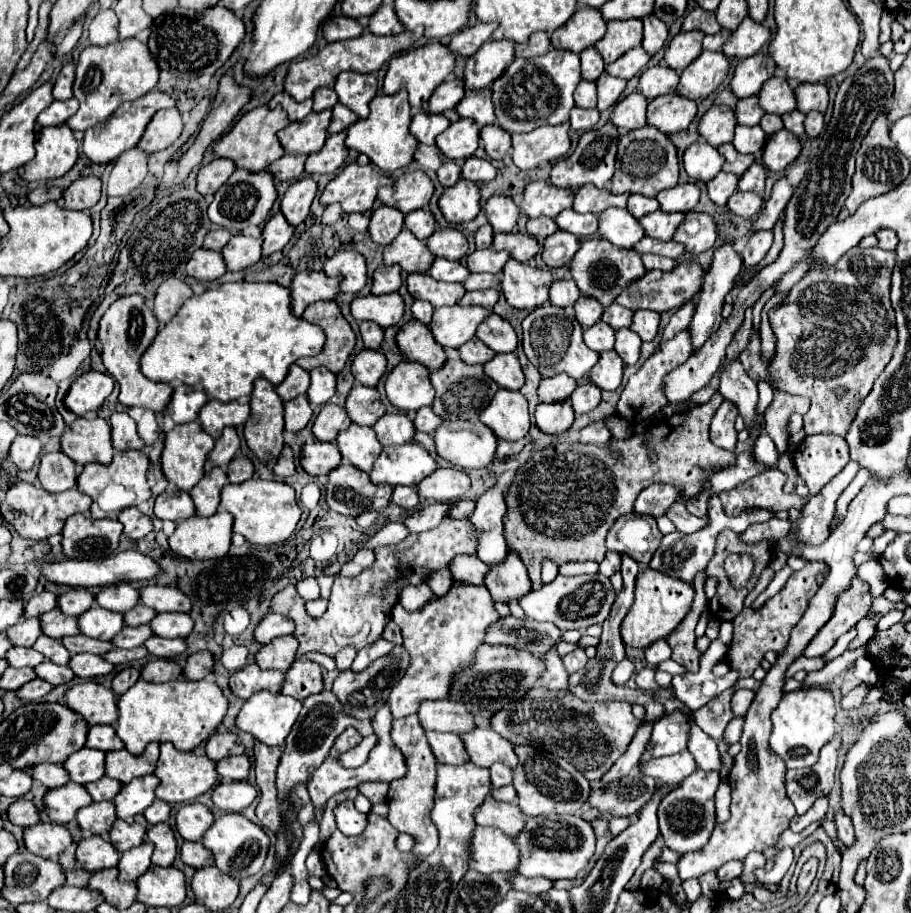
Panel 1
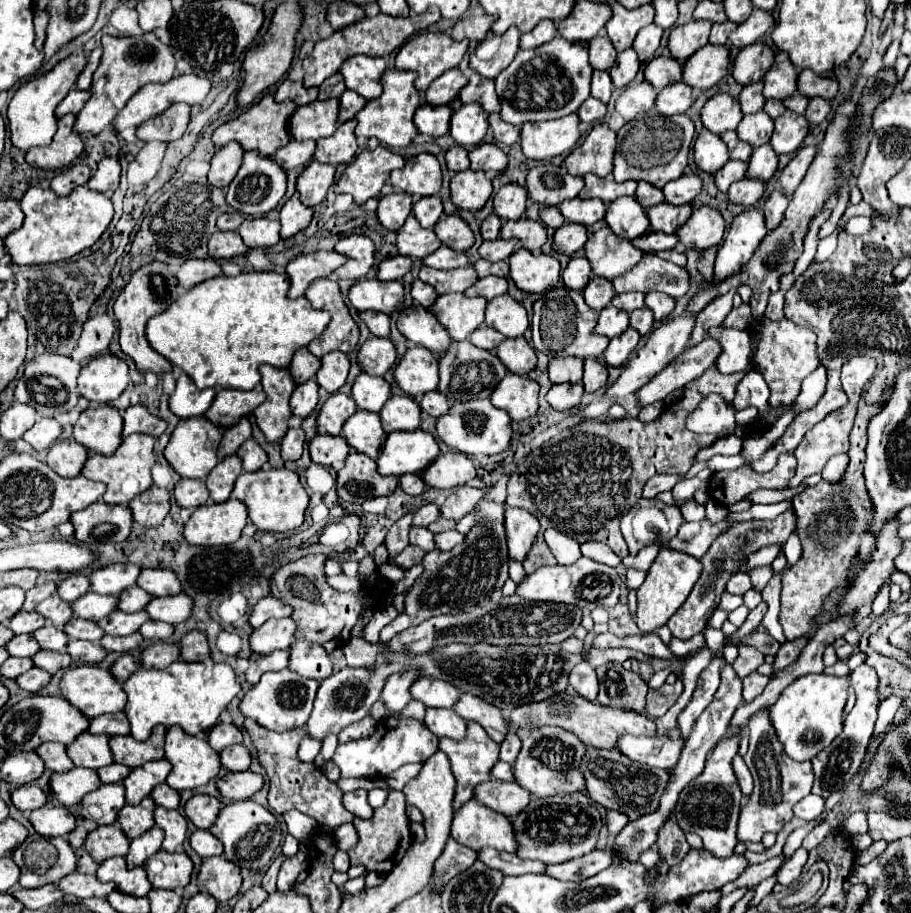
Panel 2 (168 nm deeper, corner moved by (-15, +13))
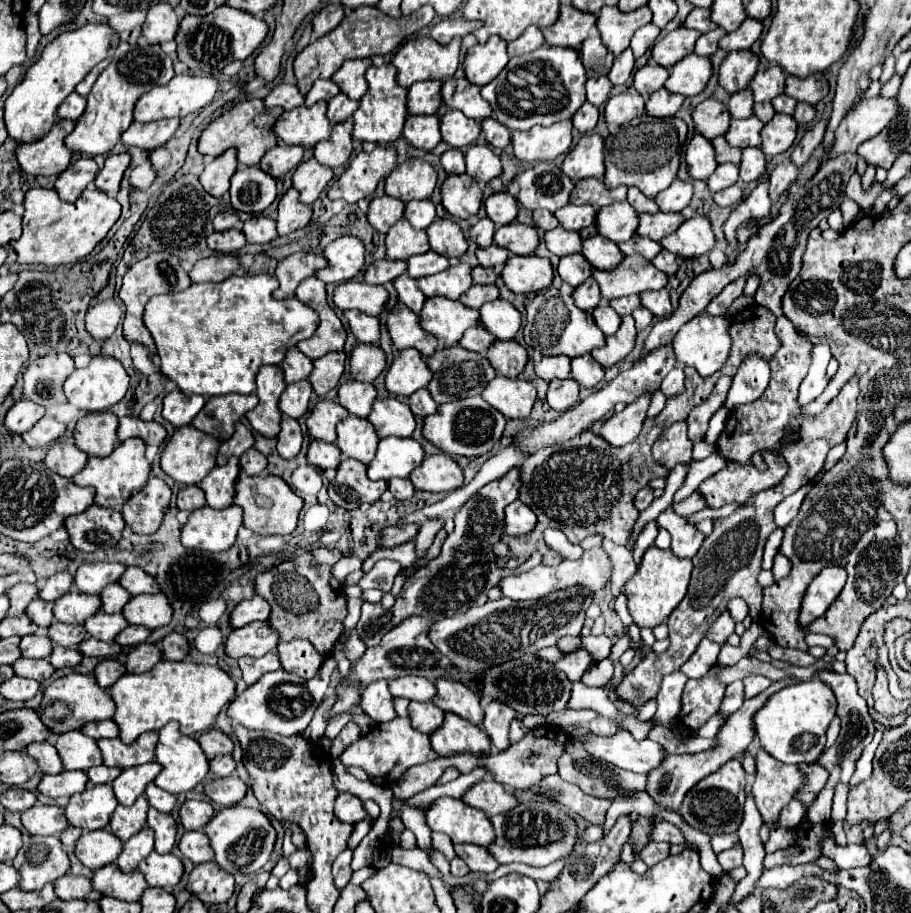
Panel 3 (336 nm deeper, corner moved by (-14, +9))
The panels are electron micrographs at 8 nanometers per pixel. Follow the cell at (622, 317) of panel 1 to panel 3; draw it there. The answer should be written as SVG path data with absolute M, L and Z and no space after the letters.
M632 294L632 296L624 296L624 298L616 298L616 300L610 302L610 306L612 306L620 316L624 316L624 314L632 314L632 310L640 308L640 298L638 298L636 294Z

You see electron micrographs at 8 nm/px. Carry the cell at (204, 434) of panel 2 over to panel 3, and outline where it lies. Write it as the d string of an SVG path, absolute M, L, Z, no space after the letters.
M192 424L178 428L162 450L160 468L180 484L200 484L216 466L220 440L196 430Z

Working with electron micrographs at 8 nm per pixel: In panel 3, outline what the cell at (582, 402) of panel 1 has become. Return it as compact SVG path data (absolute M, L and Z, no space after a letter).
M584 354L582 358L572 358L570 374L582 388L592 388L604 378L604 368L590 354Z

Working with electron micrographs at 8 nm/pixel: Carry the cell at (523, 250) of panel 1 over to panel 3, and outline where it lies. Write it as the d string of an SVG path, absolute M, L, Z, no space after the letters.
M510 222L496 230L494 242L516 256L530 256L538 246L538 232L534 226Z

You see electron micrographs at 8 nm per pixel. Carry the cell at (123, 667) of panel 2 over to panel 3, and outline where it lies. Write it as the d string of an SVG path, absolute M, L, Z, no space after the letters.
M106 658L106 660L100 660L94 668L94 678L98 682L100 688L110 688L122 674L126 674L126 668L122 662L114 660L114 658Z

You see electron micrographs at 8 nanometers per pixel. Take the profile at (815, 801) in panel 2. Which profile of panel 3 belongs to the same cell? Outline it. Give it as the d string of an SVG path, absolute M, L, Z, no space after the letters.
M790 800L784 808L782 808L782 814L778 816L778 822L776 822L776 828L794 828L800 824L802 816L806 814L806 808L802 802L798 800Z

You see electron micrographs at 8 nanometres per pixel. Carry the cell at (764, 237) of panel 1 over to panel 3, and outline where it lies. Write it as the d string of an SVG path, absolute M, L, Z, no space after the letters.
M792 160L782 162L774 168L774 172L770 174L770 198L772 202L776 202L780 198L780 194L792 184L792 180L798 176L798 166L794 166Z

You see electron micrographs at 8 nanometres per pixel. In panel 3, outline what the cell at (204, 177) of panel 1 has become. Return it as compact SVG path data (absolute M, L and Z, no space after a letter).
M226 150L222 156L214 158L204 172L200 174L200 184L204 190L216 198L224 196L230 188L230 178L236 172L238 160L236 160L236 150Z

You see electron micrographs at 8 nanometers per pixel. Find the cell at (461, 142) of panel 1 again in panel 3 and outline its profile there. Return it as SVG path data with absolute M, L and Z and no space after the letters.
M448 110L440 118L440 134L442 140L452 148L472 146L480 134L480 122L466 118L458 110Z

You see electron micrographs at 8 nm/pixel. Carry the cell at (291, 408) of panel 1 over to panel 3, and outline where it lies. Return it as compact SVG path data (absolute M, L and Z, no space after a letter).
M300 380L296 384L286 386L286 390L282 392L280 402L278 402L280 412L290 416L290 418L294 418L294 420L298 420L308 410L310 394L312 394L312 386L310 386L308 380Z

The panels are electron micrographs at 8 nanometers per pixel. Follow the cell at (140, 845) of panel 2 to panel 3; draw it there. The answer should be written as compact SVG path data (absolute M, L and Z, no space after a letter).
M142 828L140 834L132 836L132 838L124 844L124 848L122 848L122 852L120 852L118 860L116 860L116 866L118 866L122 872L136 870L138 864L140 864L152 850L154 850L154 832L152 832L150 828Z

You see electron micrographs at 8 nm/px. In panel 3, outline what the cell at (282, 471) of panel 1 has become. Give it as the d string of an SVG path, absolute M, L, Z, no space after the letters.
M284 418L280 426L282 426L282 430L276 436L276 440L278 440L276 450L278 450L278 454L282 458L288 460L288 458L294 458L300 452L302 432L300 432L300 424L296 420L292 420L292 418Z

